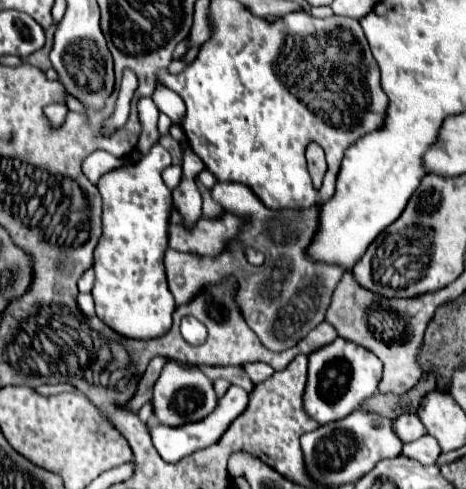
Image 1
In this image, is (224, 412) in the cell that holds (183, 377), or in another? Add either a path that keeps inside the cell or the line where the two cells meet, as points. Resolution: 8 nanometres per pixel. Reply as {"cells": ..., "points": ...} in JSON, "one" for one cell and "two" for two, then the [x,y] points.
{"cells":"two","points":[[180,427],[187,423],[199,422],[201,419],[207,418],[207,415],[210,415],[215,410],[219,398],[216,396],[214,384]]}

